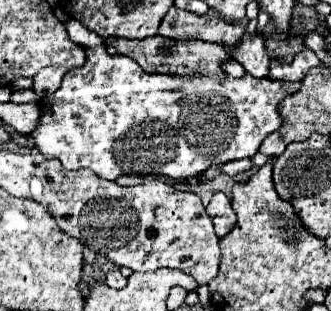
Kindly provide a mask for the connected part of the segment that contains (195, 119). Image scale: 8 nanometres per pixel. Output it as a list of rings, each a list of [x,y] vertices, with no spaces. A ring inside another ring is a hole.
[[[70,18],[66,24],[66,30],[68,30],[68,36],[72,42],[80,44],[86,48],[86,54],[88,54],[88,60],[82,68],[76,68],[72,72],[68,72],[64,78],[62,78],[62,84],[60,88],[48,98],[48,102],[42,104],[42,116],[40,116],[40,122],[38,122],[38,128],[34,128],[34,132],[30,132],[28,136],[34,140],[34,148],[42,154],[42,156],[50,156],[50,158],[58,158],[62,162],[62,166],[66,170],[78,170],[78,168],[88,168],[92,170],[94,174],[98,174],[100,178],[106,178],[106,180],[116,180],[120,174],[162,174],[162,176],[170,176],[172,180],[184,180],[184,178],[190,178],[190,176],[196,176],[200,172],[204,172],[210,164],[224,164],[224,162],[230,162],[230,160],[238,160],[238,158],[250,158],[258,152],[262,140],[280,128],[282,120],[280,120],[280,114],[278,114],[278,102],[282,98],[286,98],[288,94],[296,92],[300,88],[300,82],[278,82],[278,80],[270,80],[270,78],[254,78],[250,74],[244,74],[242,78],[232,78],[232,76],[224,76],[224,78],[216,78],[216,76],[200,76],[200,74],[194,74],[194,76],[178,76],[178,74],[146,74],[134,60],[130,60],[128,56],[122,56],[122,54],[108,54],[106,52],[106,46],[102,42],[102,38],[90,30],[86,30],[78,20]]]

